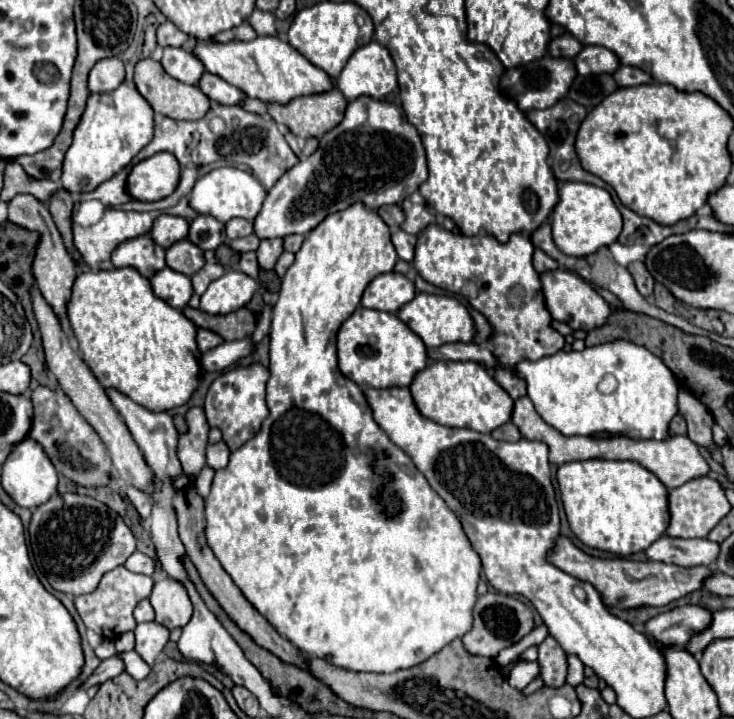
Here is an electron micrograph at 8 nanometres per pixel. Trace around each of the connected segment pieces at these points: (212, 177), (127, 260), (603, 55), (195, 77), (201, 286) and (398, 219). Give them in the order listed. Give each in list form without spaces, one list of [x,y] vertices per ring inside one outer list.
[[[218,167],[196,181],[192,193],[188,195],[188,203],[192,205],[192,209],[196,209],[196,213],[212,215],[218,221],[228,223],[230,219],[236,219],[236,217],[252,221],[260,213],[264,197],[266,197],[266,191],[258,183],[258,179],[248,171],[242,171],[236,167]]]
[[[150,235],[126,241],[112,253],[114,267],[134,267],[140,275],[150,277],[166,267],[164,247],[156,245]]]
[[[586,45],[574,57],[574,65],[576,65],[576,71],[580,75],[600,75],[600,73],[614,73],[620,67],[620,61],[606,47]]]
[[[178,47],[164,49],[164,57],[160,63],[168,75],[172,75],[174,79],[178,79],[186,85],[198,85],[202,73],[204,73],[204,65],[200,65],[200,61],[196,61],[196,57],[192,57],[192,53],[178,49]]]
[[[206,263],[196,275],[192,275],[194,291],[196,291],[198,295],[202,295],[204,289],[206,289],[214,279],[218,279],[224,271],[226,271],[226,267],[220,265],[220,263]]]
[[[384,205],[384,207],[380,207],[376,213],[384,219],[384,223],[390,227],[390,231],[400,229],[400,225],[402,225],[402,221],[404,221],[404,213],[402,213],[400,205]]]

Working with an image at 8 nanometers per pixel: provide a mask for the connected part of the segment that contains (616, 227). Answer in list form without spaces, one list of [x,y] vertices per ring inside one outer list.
[[[566,181],[558,191],[558,203],[552,211],[552,239],[556,247],[574,257],[586,257],[600,247],[612,245],[622,229],[622,217],[610,193],[602,187],[578,181]]]

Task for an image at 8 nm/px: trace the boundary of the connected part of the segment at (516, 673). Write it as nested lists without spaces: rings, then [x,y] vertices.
[[[520,663],[516,665],[516,669],[512,669],[512,673],[508,675],[508,683],[514,687],[514,689],[524,689],[532,679],[536,679],[540,673],[538,665],[536,663]]]

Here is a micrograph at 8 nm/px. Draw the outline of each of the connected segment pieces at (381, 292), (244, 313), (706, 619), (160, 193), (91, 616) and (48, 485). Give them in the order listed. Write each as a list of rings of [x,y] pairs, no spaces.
[[[402,273],[378,275],[364,291],[362,305],[368,309],[396,313],[402,305],[410,303],[416,295],[414,283]]]
[[[184,307],[182,313],[202,329],[218,333],[224,341],[236,341],[240,337],[250,337],[256,329],[256,315],[250,309],[238,309],[228,315],[208,315],[200,309]]]
[[[682,605],[674,607],[672,611],[660,613],[652,617],[644,633],[656,639],[660,645],[688,645],[688,641],[706,631],[712,623],[712,611],[702,605]]]
[[[156,153],[132,169],[128,177],[128,193],[138,201],[160,201],[174,193],[178,181],[178,159],[172,153]]]
[[[116,567],[108,573],[104,573],[98,589],[94,593],[88,593],[88,595],[80,595],[74,599],[74,605],[86,625],[86,629],[94,631],[96,635],[104,637],[104,639],[110,639],[110,641],[116,641],[122,633],[126,631],[134,631],[136,629],[136,621],[132,617],[132,611],[134,607],[146,599],[152,591],[152,577],[148,575],[140,575],[140,573],[132,573],[128,571],[126,567]]]
[[[30,437],[20,441],[2,465],[2,487],[20,507],[38,507],[56,493],[58,473],[44,453],[42,445]]]

